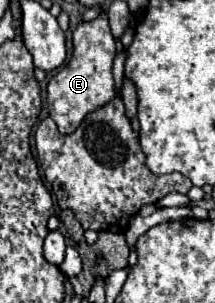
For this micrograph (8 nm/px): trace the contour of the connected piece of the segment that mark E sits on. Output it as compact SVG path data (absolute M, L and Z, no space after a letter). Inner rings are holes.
M99 16L93 22L81 22L73 30L73 54L65 68L59 68L59 72L49 80L47 84L47 106L49 116L59 126L61 134L71 134L77 130L77 126L85 120L89 112L95 112L103 108L107 102L115 98L115 84L113 84L113 56L115 56L115 38L109 28L107 16ZM57 104L63 104L65 108L59 110Z

